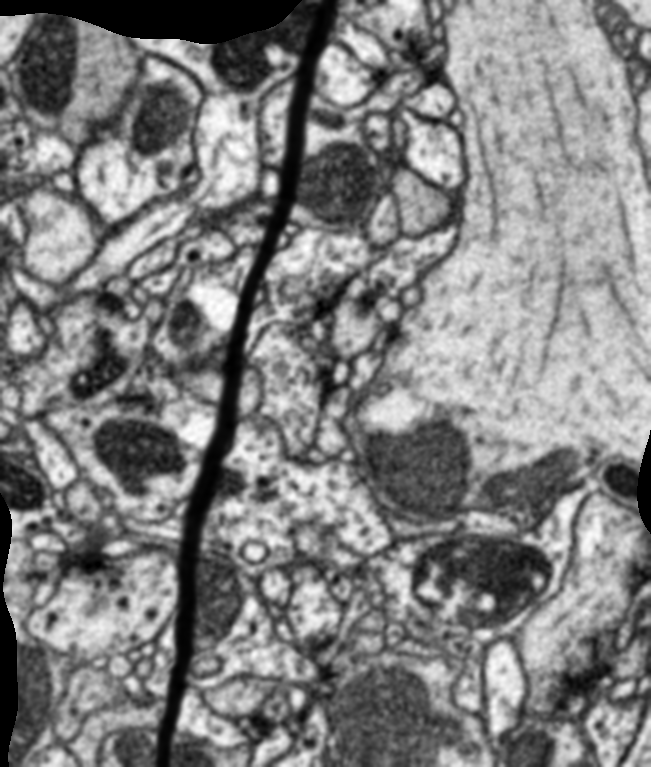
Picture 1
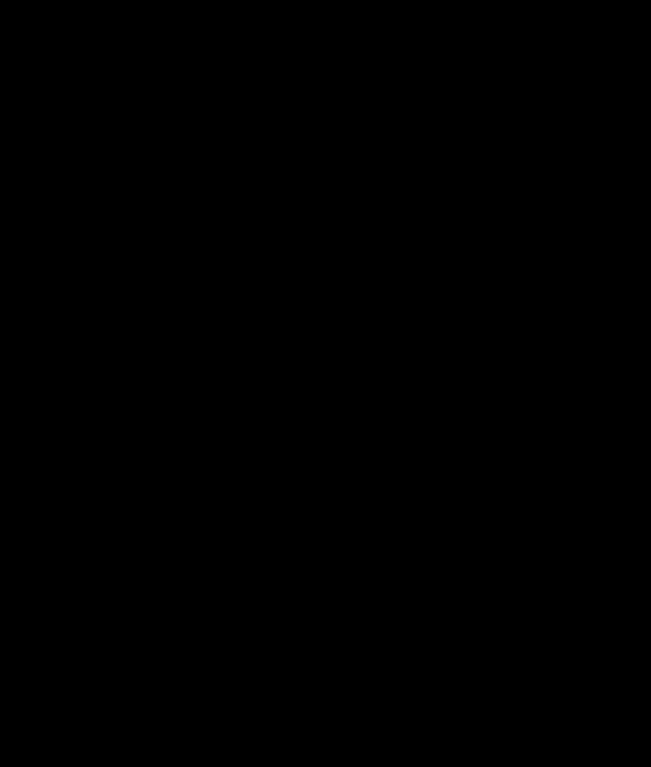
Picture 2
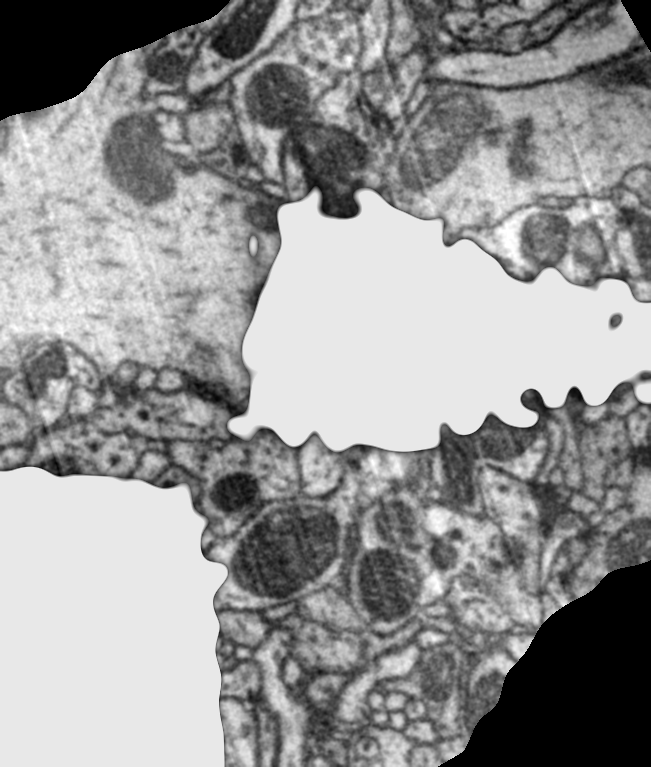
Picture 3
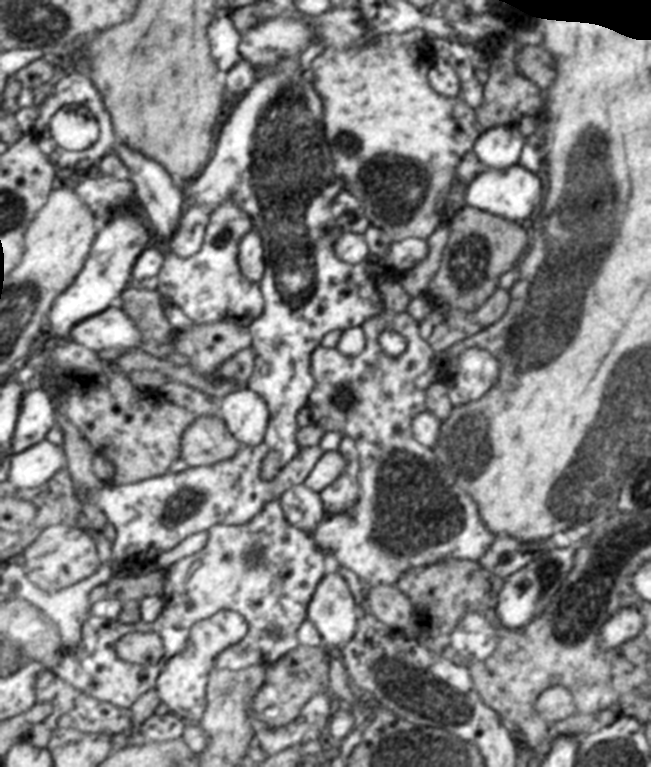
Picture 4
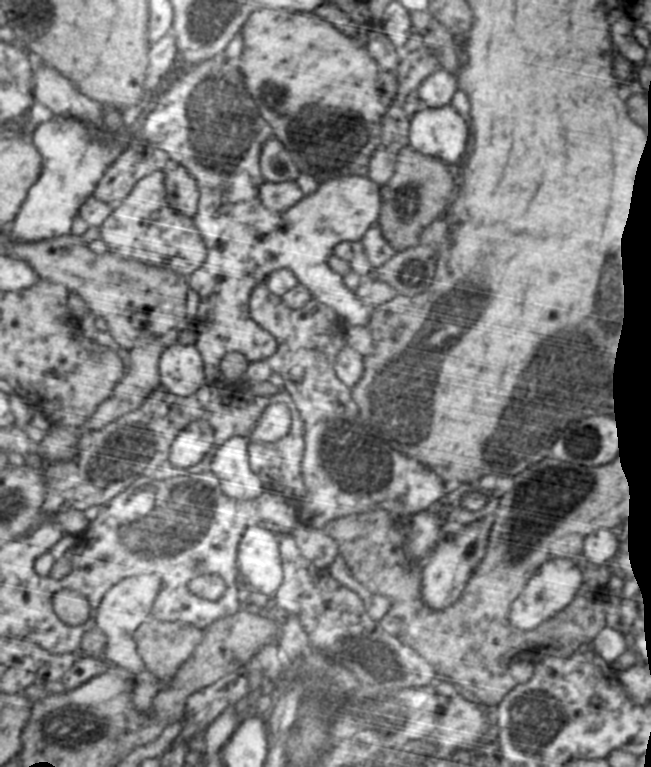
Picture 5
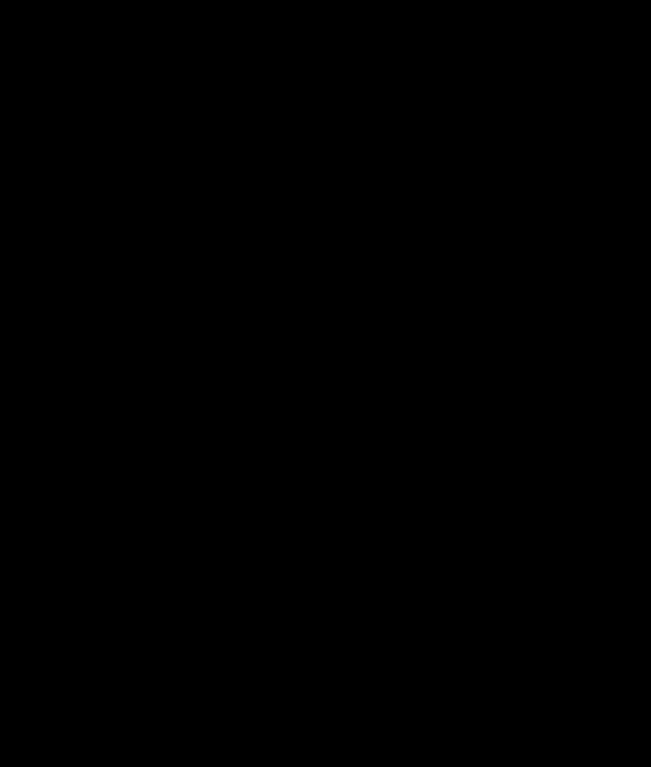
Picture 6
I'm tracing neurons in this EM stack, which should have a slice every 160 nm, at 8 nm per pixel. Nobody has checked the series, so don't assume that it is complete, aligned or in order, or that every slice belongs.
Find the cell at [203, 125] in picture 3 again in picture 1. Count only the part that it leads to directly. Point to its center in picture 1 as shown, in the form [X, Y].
[568, 644]

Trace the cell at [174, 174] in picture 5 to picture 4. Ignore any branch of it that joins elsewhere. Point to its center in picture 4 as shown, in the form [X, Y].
[252, 257]

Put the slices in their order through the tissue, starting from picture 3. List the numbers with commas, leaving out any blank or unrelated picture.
3, 1, 5, 4

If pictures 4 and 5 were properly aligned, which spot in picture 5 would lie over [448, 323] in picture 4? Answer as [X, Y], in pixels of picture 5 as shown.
[382, 277]

